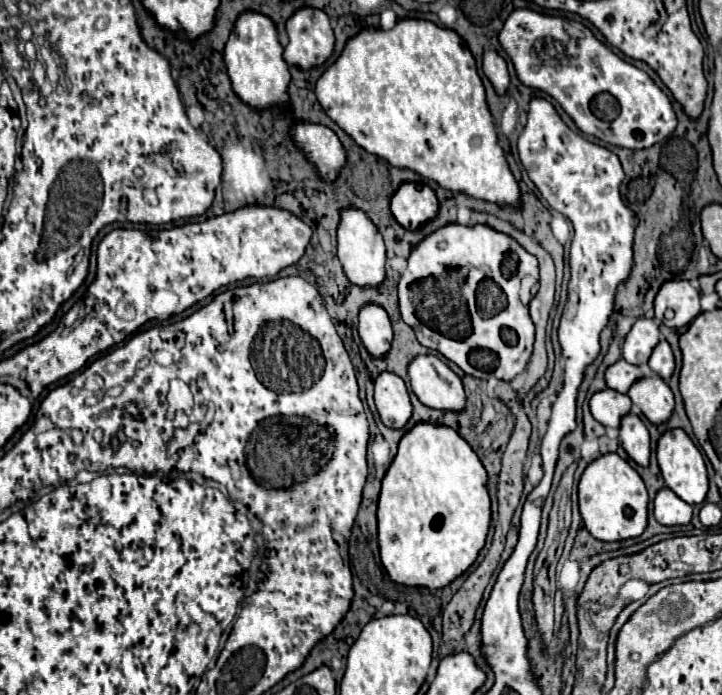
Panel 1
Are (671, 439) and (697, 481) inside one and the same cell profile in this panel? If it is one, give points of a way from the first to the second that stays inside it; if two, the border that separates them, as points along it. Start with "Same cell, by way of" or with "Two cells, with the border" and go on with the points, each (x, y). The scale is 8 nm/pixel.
Same cell, by way of (692, 468)

